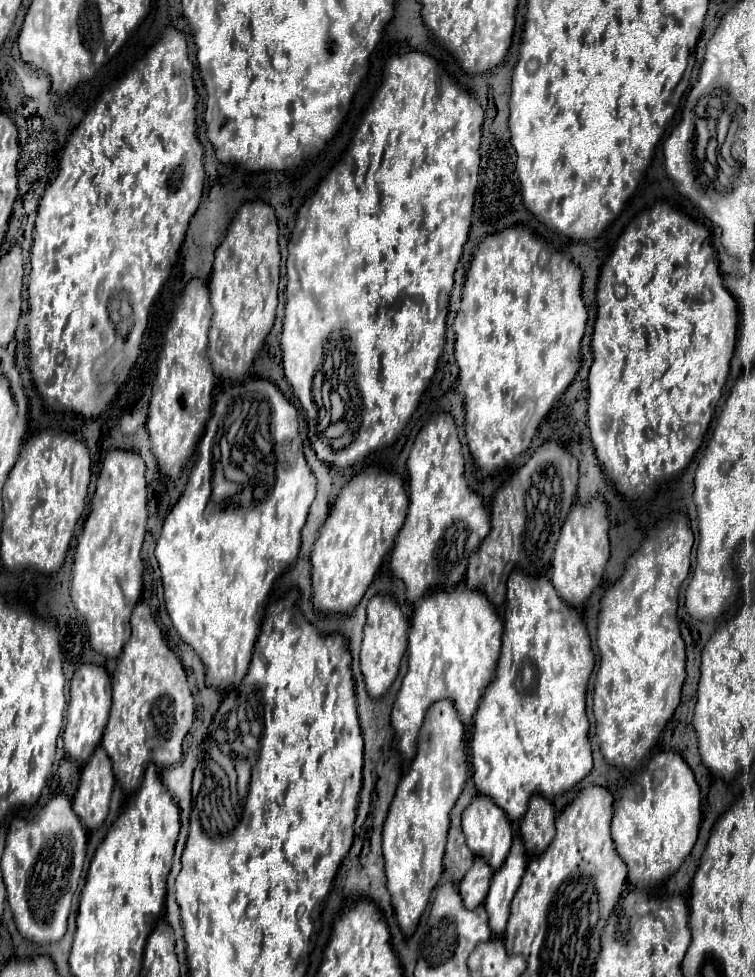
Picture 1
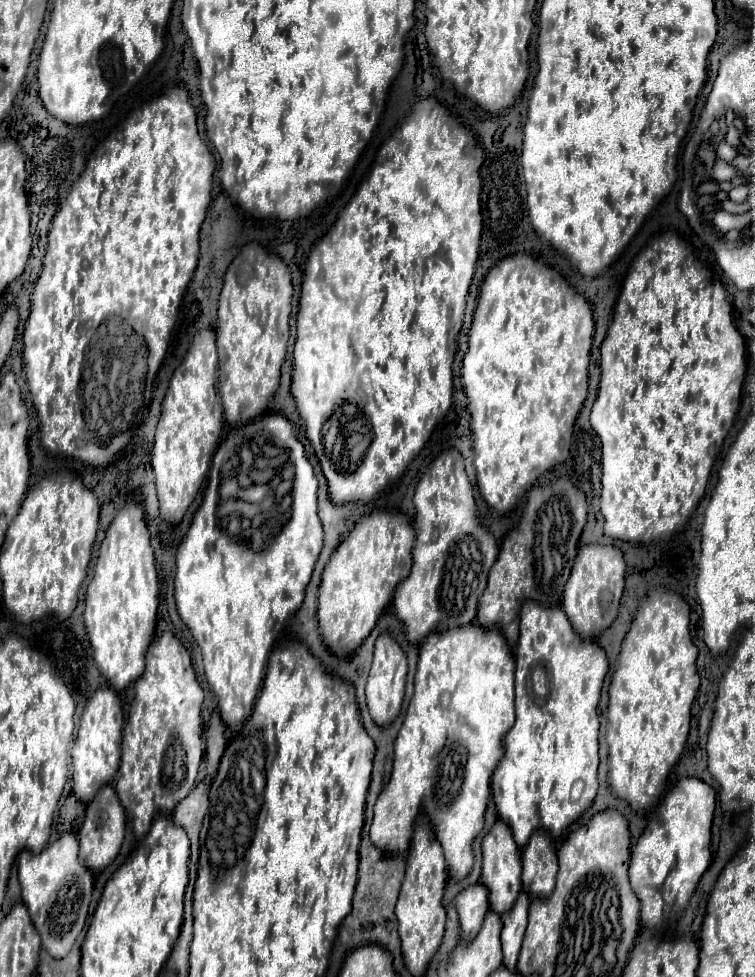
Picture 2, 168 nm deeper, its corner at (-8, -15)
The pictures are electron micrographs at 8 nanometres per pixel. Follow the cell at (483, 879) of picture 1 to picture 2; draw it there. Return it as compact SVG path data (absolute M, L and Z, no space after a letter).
M482 884L468 886L456 896L454 904L460 916L460 942L468 944L480 932L482 920L490 908L488 890Z

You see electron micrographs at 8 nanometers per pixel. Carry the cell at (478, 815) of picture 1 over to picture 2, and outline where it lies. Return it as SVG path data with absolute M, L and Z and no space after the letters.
M498 820L492 830L488 832L488 836L482 842L482 878L480 882L488 888L488 896L490 896L490 910L496 912L498 916L506 914L508 910L512 910L522 884L520 884L520 876L522 876L522 864L520 864L520 850L512 838L512 832L508 828L508 824L504 824L502 820Z

